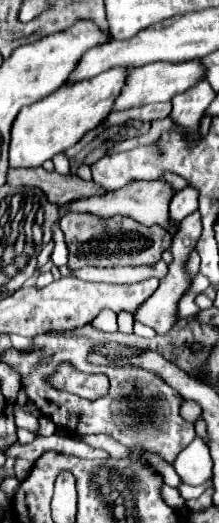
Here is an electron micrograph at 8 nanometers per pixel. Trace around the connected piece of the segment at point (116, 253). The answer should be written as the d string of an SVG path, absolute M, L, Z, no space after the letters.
M68 212L60 218L60 230L64 232L66 246L74 246L68 258L70 268L118 268L118 266L150 266L156 264L164 250L170 248L172 236L160 226L142 226L140 222L126 216L96 218L94 214Z

